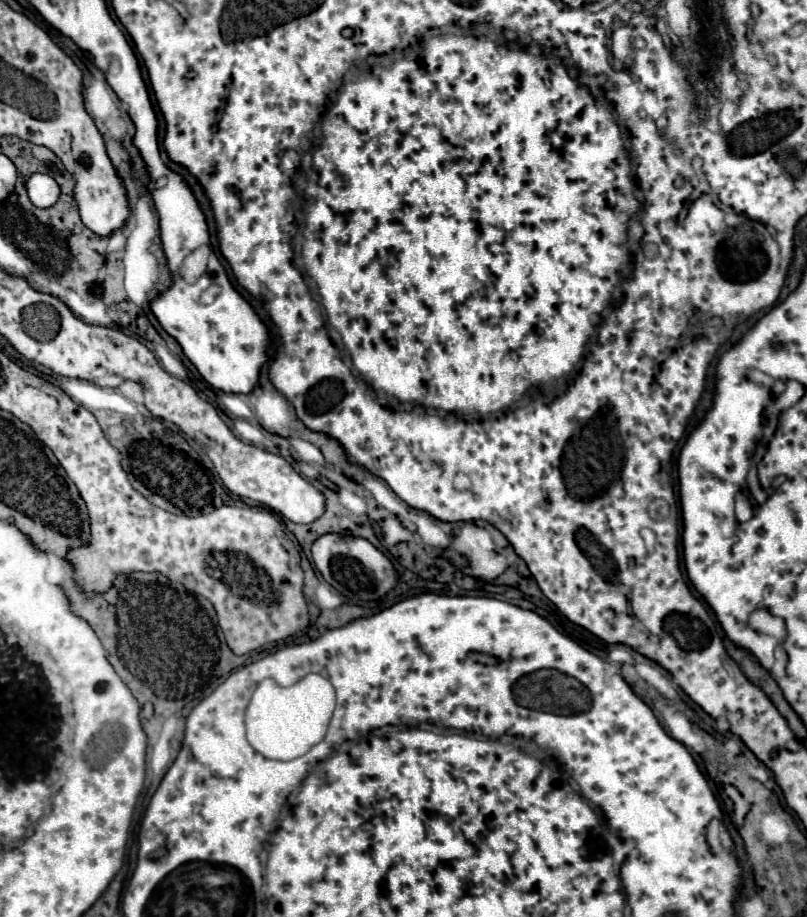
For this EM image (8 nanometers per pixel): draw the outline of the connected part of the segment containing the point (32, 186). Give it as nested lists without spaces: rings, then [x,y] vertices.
[[[34,173],[26,181],[26,191],[28,191],[30,201],[36,207],[52,207],[60,197],[58,183],[50,175],[44,175],[44,173]]]

